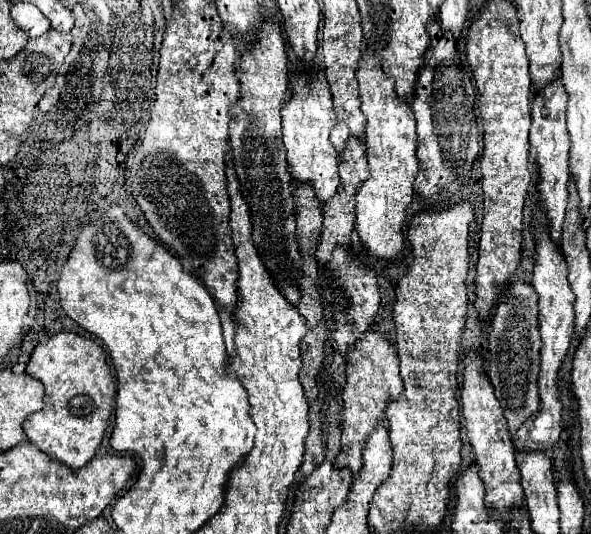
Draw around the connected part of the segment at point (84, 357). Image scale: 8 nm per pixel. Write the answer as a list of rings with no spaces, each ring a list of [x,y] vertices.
[[[62,332],[62,334],[52,336],[48,340],[48,344],[40,344],[34,348],[26,370],[28,370],[28,374],[34,372],[34,376],[46,388],[44,408],[40,412],[30,414],[24,420],[24,432],[26,432],[28,440],[34,446],[38,446],[44,454],[48,454],[50,458],[56,458],[70,468],[82,468],[84,464],[88,464],[94,458],[94,454],[96,454],[96,450],[104,438],[104,432],[110,424],[112,412],[114,412],[116,384],[114,384],[114,378],[110,374],[110,366],[106,362],[106,354],[104,354],[102,346],[98,346],[94,340],[88,340],[80,334]]]

